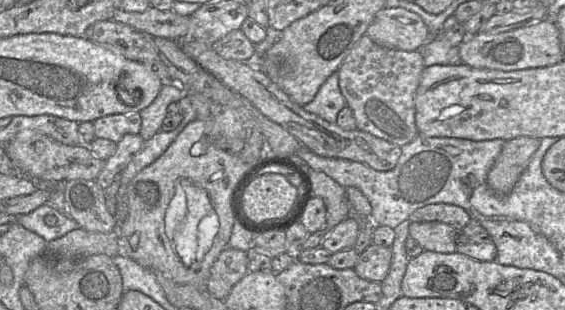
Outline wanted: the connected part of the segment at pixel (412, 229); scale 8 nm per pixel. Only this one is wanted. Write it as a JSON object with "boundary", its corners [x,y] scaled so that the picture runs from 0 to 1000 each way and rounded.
{"boundary":[[[777,713],[727,716],[722,745],[750,806],[777,816],[807,810],[811,748],[798,726]]]}

